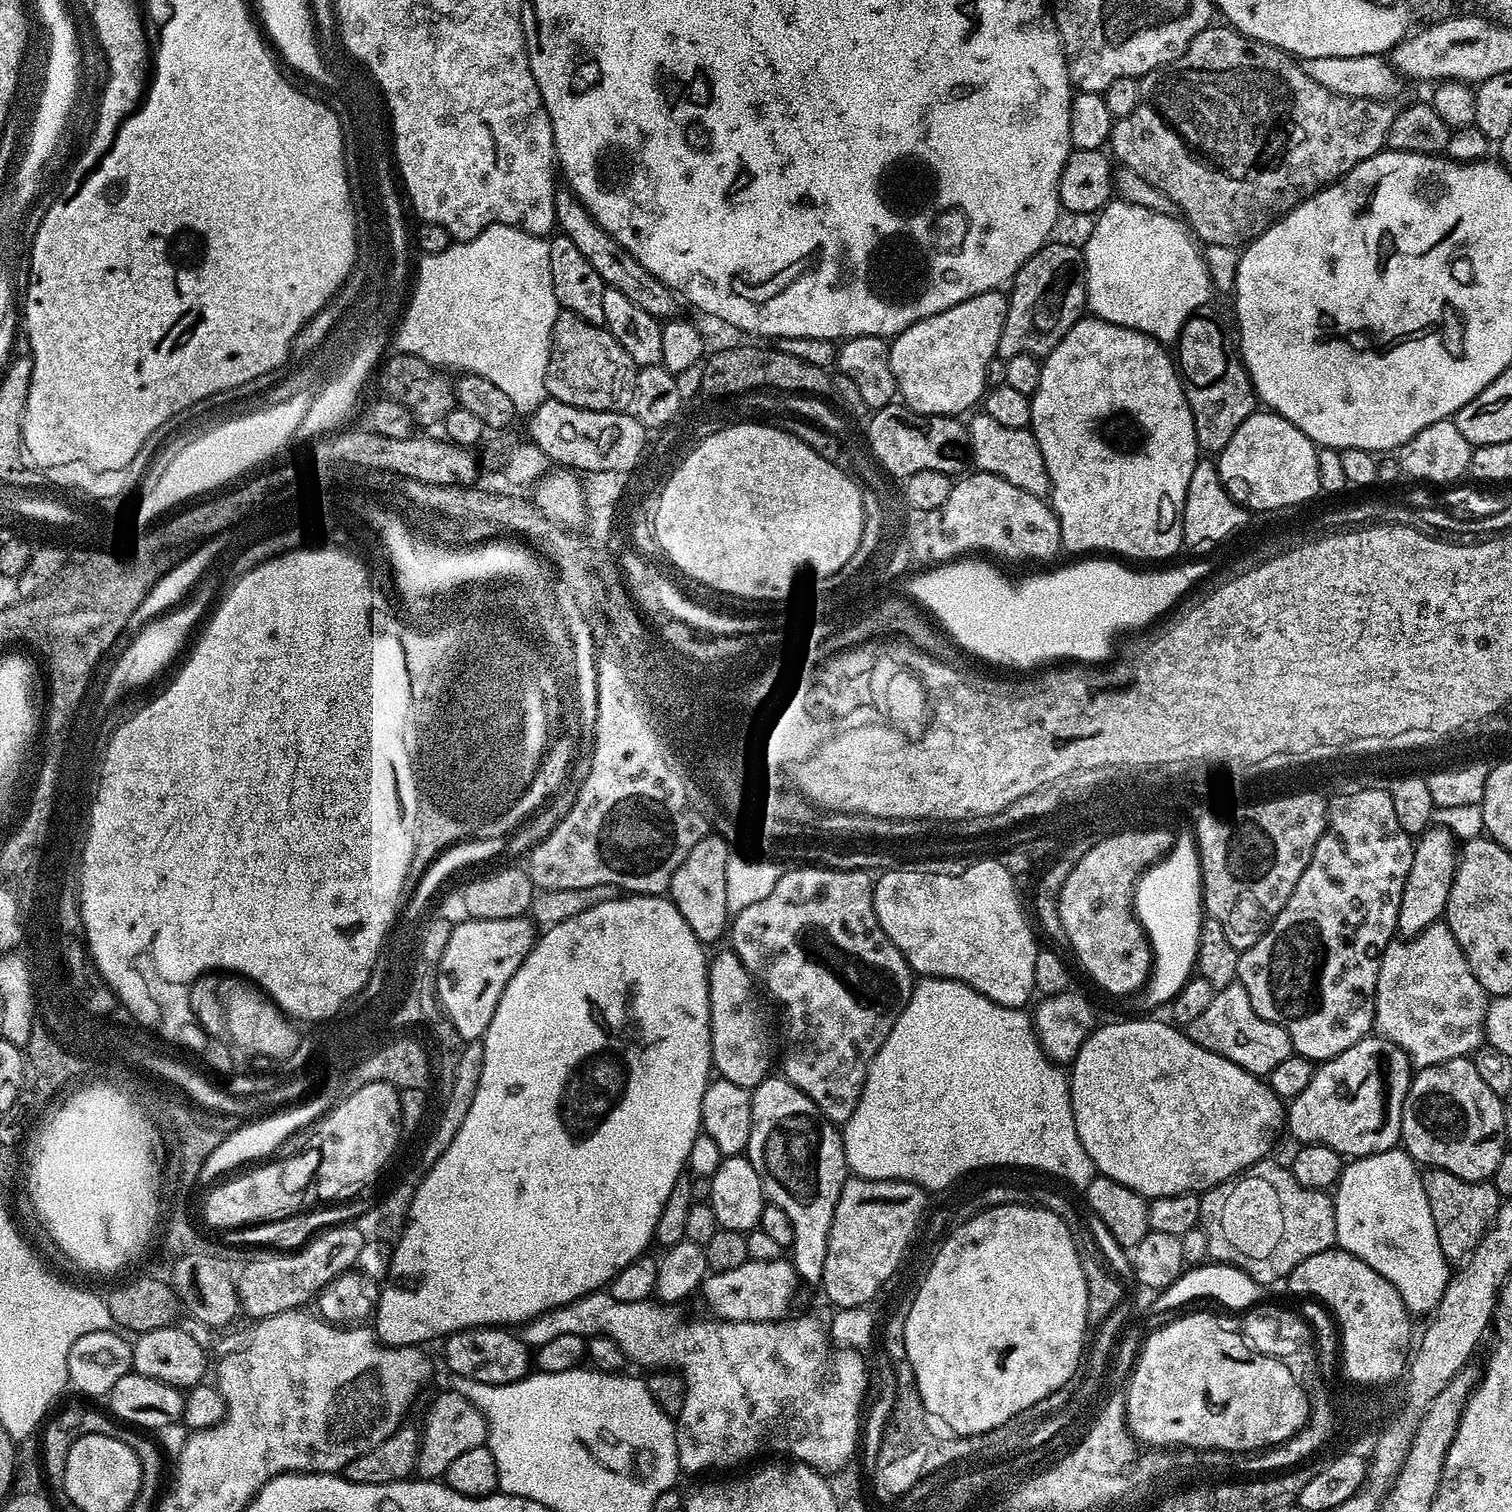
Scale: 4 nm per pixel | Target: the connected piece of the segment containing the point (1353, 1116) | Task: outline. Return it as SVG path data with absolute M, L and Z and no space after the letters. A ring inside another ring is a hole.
M1369 1034L1363 1040L1354 1042L1342 1054L1323 1061L1317 1067L1314 1078L1290 1101L1286 1108L1286 1132L1301 1145L1321 1144L1330 1146L1345 1158L1372 1156L1395 1148L1401 1143L1402 1106L1406 1102L1408 1087L1412 1085L1414 1069L1412 1061L1394 1042L1379 1034Z

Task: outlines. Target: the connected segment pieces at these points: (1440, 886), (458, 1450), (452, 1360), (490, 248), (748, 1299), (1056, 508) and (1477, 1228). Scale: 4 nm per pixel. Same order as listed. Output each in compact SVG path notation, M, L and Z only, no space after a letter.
M1429 826L1419 833L1412 849L1412 865L1402 890L1396 927L1401 937L1416 936L1426 926L1437 923L1448 911L1450 886L1456 873L1458 840L1443 826Z
M445 1390L433 1402L428 1421L422 1427L420 1452L416 1455L416 1472L419 1479L439 1481L444 1472L458 1458L458 1454L466 1454L466 1450L482 1448L488 1442L488 1423L483 1414L476 1409L462 1394Z
M507 1327L467 1328L451 1332L443 1341L444 1360L452 1376L461 1376L490 1386L506 1386L510 1382L525 1380L533 1371L534 1356L529 1345L519 1335L514 1336Z
M491 224L486 230L482 230L482 234L469 240L454 242L449 248L442 250L442 254L424 256L421 261L420 269L416 272L416 289L412 292L412 301L410 299L407 301L402 319L394 332L394 344L400 347L397 349L405 356L422 358L422 362L432 364L438 370L461 368L459 370L461 373L472 373L488 379L510 398L517 413L531 414L539 404L549 399L546 388L546 368L548 355L551 354L552 328L555 326L556 316L562 311L561 306L556 302L554 281L551 277L549 241L543 236L535 236L521 228Z
M781 1258L770 1262L749 1259L734 1270L708 1274L702 1285L702 1295L712 1311L709 1313L717 1320L766 1322L782 1320L789 1315L788 1307L796 1296L796 1287L801 1287L801 1284L791 1259Z
M1088 314L1077 320L1075 326L1064 335L1062 342L1058 342L1058 346L1054 346L1054 350L1043 357L1040 365L1042 378L1038 382L1038 390L1030 398L1032 402L1030 427L1046 462L1050 503L1052 511L1060 519L1060 543L1065 549L1080 552L1076 554L1115 554L1120 558L1133 556L1136 560L1164 560L1167 556L1174 555L1176 551L1181 551L1184 543L1182 518L1186 502L1186 486L1190 486L1190 474L1194 474L1194 466L1201 451L1196 444L1196 427L1188 405L1188 394L1182 383L1177 361L1173 353L1168 351L1169 349L1153 336L1133 328L1118 326L1114 322L1098 320Z
M1428 1168L1422 1176L1426 1202L1430 1202L1430 1218L1438 1230L1438 1246L1450 1262L1463 1262L1488 1233L1488 1227L1500 1212L1501 1194L1487 1180L1463 1180L1441 1168Z

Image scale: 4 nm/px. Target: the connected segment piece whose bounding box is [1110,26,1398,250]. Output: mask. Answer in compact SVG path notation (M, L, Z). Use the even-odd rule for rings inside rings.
M1231 26L1216 27L1203 28L1192 39L1188 49L1174 62L1164 64L1161 68L1150 70L1146 75L1139 77L1138 106L1134 106L1134 110L1130 110L1126 118L1113 123L1110 152L1117 161L1120 159L1119 163L1123 167L1134 170L1138 178L1146 178L1146 182L1150 182L1158 190L1165 192L1173 205L1177 209L1181 208L1188 215L1187 227L1194 233L1197 241L1205 245L1213 244L1240 250L1257 240L1281 216L1288 215L1297 204L1302 203L1315 192L1319 192L1321 188L1327 188L1341 176L1345 176L1350 169L1358 166L1358 162L1378 154L1385 147L1390 122L1394 122L1398 108L1392 102L1346 98L1342 94L1334 94L1326 90L1326 86L1318 86L1318 82L1314 82L1314 78L1310 78L1310 74L1306 74L1303 67L1288 53L1264 44L1260 40L1252 40L1249 36L1243 36Z

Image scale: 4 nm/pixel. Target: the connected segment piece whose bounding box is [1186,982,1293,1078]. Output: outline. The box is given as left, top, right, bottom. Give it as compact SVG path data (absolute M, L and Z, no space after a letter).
M1239 982L1219 989L1204 1013L1198 1014L1194 1022L1187 1025L1186 1031L1194 1042L1204 1049L1225 1056L1230 1062L1242 1066L1248 1072L1264 1078L1274 1070L1274 1066L1293 1055L1292 1043L1288 1032L1282 1026L1263 1020L1250 1006L1250 994Z

